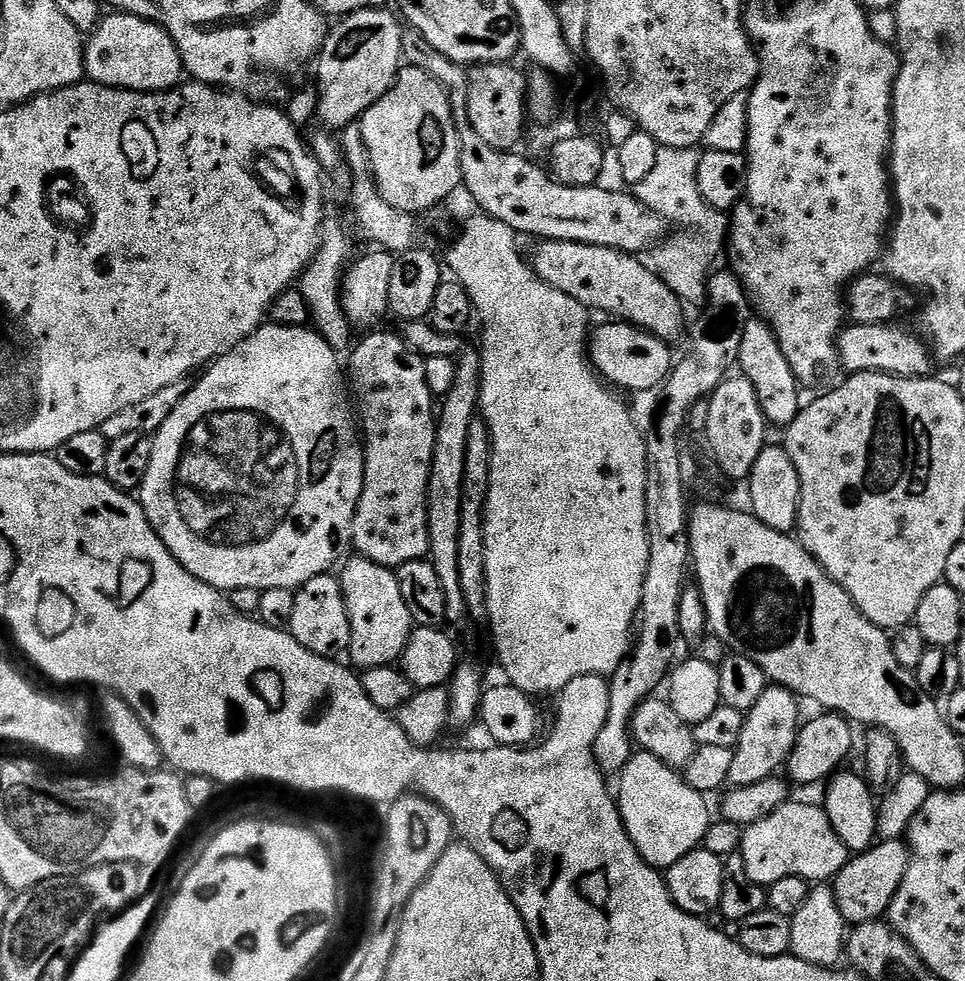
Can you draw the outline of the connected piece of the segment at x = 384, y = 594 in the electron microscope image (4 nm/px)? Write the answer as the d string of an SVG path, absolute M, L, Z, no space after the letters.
M359 554L353 557L348 565L343 565L344 573L338 576L352 631L347 655L352 656L351 663L360 670L395 665L403 657L414 627L406 598L402 598L402 586L393 569L370 562Z

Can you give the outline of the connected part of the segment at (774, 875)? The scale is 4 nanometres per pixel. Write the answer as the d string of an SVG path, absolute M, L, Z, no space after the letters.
M784 803L766 818L743 829L738 854L744 859L750 882L767 886L779 882L781 878L795 876L809 882L828 882L840 873L842 866L846 866L850 859L847 846L838 834L834 834L834 826L830 826L830 818L819 803L792 803Z

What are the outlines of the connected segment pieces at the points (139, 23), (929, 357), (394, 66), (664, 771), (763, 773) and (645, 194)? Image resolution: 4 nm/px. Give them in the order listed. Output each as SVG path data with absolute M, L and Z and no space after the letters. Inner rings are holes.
M113 11L111 14L105 15L101 19L100 25L91 32L87 37L86 47L84 50L84 70L87 79L93 84L104 84L108 88L125 88L131 92L168 92L170 89L175 88L177 84L185 79L186 73L184 70L184 63L178 54L178 50L174 46L174 42L170 38L170 34L166 34L166 30L162 30L162 26L158 26L152 20L143 20L137 16L131 16L129 12Z
M895 323L862 326L852 324L840 333L840 367L845 373L853 372L888 372L891 376L906 378L928 378L933 375L934 353L919 335L907 332L904 328L895 328ZM924 343L924 344L923 344Z
M387 7L383 8L363 8L357 12L352 12L349 16L337 19L335 23L331 25L330 31L324 38L324 46L318 53L318 59L315 61L316 72L320 75L320 88L318 87L318 99L316 102L316 114L319 123L324 123L323 127L328 130L342 130L346 126L357 123L360 117L364 115L365 110L370 106L374 106L374 102L378 102L389 92L396 84L396 75L400 72L402 67L402 57L404 51L402 50L402 38L404 37L405 29L400 28L402 20L395 11L388 12Z
M642 750L635 755L633 762L621 769L618 779L620 784L616 786L616 797L620 816L635 848L651 868L666 870L703 843L705 832L712 823L707 797L690 787L677 769Z
M769 686L764 689L762 698L758 698L758 702L754 702L754 706L746 713L740 741L732 749L734 762L730 762L729 785L762 782L777 775L787 765L788 755L796 745L796 733L802 727L800 708L796 703L796 693L789 692L787 688Z
M662 148L658 150L658 159L654 161L654 170L650 170L647 178L642 178L634 186L636 199L654 210L665 221L676 224L693 224L696 228L704 228L714 217L714 209L702 198L702 190L698 190L698 162L701 153L696 148Z

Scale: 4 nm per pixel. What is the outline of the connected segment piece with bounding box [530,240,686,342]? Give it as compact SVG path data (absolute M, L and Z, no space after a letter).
M540 240L537 245L532 256L530 255L530 267L536 273L536 277L554 286L554 290L562 290L562 294L570 294L570 298L582 302L584 308L589 310L597 308L600 312L609 312L612 315L609 317L632 324L636 328L642 328L645 332L650 332L653 336L667 342L674 342L679 338L683 328L685 331L685 305L676 297L674 290L670 290L670 286L666 286L666 282L662 282L662 278L654 275L647 263L633 253L619 252L606 246L590 246L561 240Z

